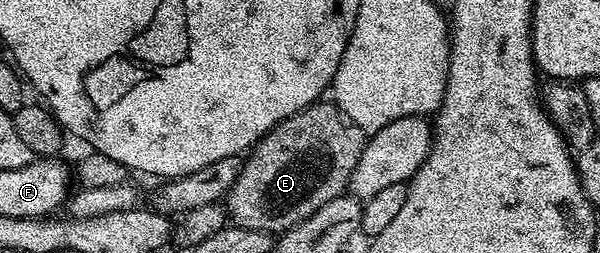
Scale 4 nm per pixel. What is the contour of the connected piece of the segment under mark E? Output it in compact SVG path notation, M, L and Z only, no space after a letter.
M322 99L296 115L284 119L272 127L249 150L248 156L241 162L238 177L226 193L224 204L229 220L240 227L264 231L271 235L281 235L300 223L312 211L320 211L324 203L343 196L350 184L350 176L360 163L360 151L364 151L367 134L362 132L348 115L344 115L337 105Z

